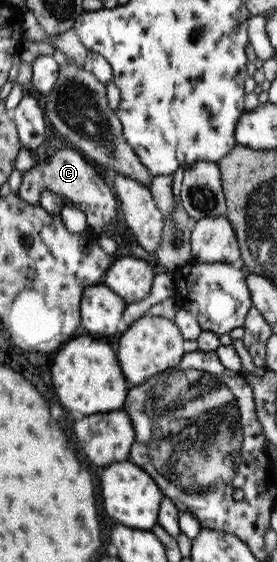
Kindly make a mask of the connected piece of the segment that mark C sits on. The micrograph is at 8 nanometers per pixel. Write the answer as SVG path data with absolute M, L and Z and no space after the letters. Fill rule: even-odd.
M58 149L48 156L47 160L40 160L26 172L23 172L23 179L17 194L21 199L29 203L39 204L38 197L42 190L48 190L62 199L64 203L73 204L85 214L85 223L88 228L100 236L101 228L108 227L115 234L121 234L116 220L118 212L116 209L116 199L110 193L108 186L104 184L101 172L91 164L78 150Z

